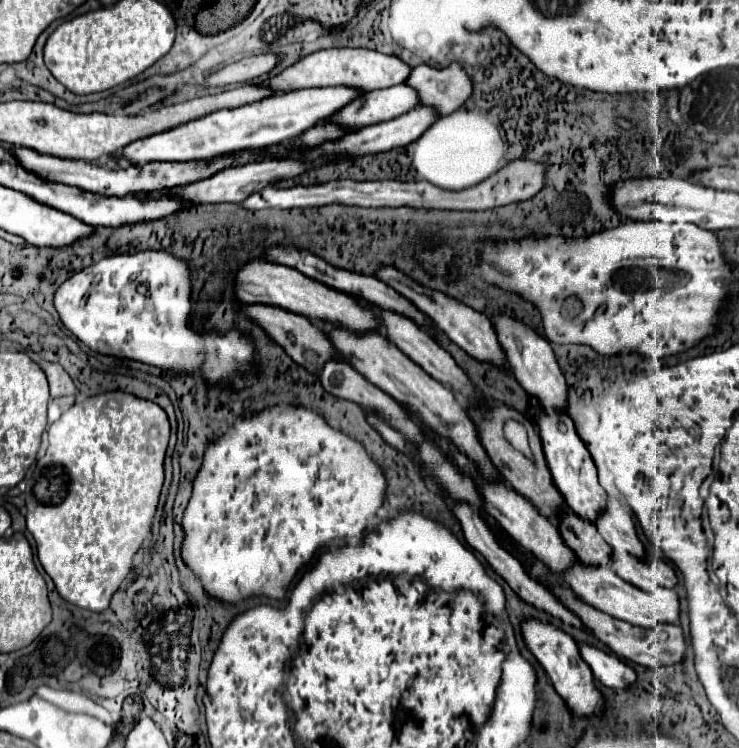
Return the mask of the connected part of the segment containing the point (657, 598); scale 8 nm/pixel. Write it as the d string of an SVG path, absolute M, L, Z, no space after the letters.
M577 559L577 565L573 565L571 573L565 573L563 579L585 603L597 607L599 611L603 611L615 619L623 619L623 621L639 625L639 627L655 627L665 621L671 621L671 623L677 621L677 615L679 615L677 595L671 593L671 599L661 599L661 595L651 595L647 591L641 591L639 587L617 577L605 565L593 567L593 565L585 565Z

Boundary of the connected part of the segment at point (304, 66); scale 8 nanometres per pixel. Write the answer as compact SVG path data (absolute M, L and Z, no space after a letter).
M333 47L333 49L315 51L265 81L273 81L273 89L277 89L277 93L289 93L289 91L311 89L311 87L321 87L321 85L353 85L353 89L363 89L365 93L373 89L399 85L407 79L409 71L411 67L395 55L385 55L385 53L363 49L363 47L357 47L357 49Z

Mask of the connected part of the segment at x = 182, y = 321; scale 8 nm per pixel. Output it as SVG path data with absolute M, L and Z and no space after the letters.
M141 251L139 255L111 255L85 267L83 271L69 277L55 293L53 305L63 321L63 325L89 349L93 351L109 351L115 357L127 357L141 363L149 363L159 369L185 369L185 373L201 371L209 385L221 381L233 381L235 387L241 387L237 381L253 365L253 349L249 339L239 331L227 331L223 337L209 333L207 337L199 337L193 329L187 327L189 321L189 265L181 259L175 259L167 251Z

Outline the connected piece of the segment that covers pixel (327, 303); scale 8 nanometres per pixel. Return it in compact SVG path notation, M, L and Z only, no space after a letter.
M251 259L247 261L235 275L235 297L245 303L265 303L289 309L293 313L305 315L307 319L325 319L327 323L335 323L353 331L369 331L379 329L379 323L373 311L363 309L353 297L329 289L311 277L305 277L293 267L285 267L279 263L271 263L265 259Z

